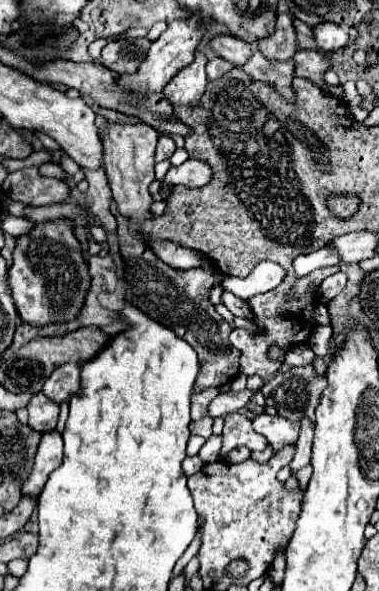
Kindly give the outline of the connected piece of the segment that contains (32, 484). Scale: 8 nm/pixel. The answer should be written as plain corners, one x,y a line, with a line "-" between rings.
54,429
50,433
42,433
42,441
38,445
38,453
34,459
34,469
30,477
22,485
24,495
38,495
48,479
48,475
62,463
62,435

